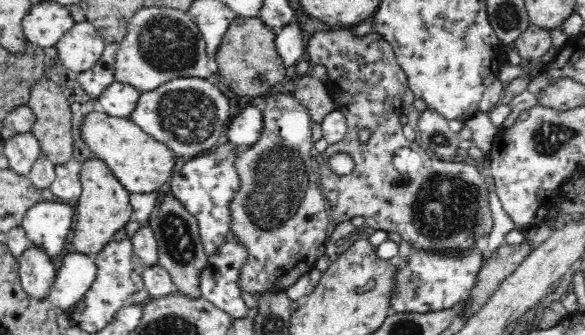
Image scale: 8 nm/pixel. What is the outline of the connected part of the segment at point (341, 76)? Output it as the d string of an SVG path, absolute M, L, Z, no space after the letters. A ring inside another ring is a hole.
M338 29L338 31L316 31L306 39L306 53L311 67L320 65L326 68L324 86L330 91L334 100L335 111L341 112L347 120L347 130L344 139L335 144L329 144L324 152L316 157L319 169L319 182L323 195L331 207L332 219L337 224L350 222L353 217L364 217L368 230L397 231L403 240L409 241L414 248L427 250L444 248L464 248L480 245L478 238L490 233L492 227L491 213L486 198L486 183L482 173L473 167L473 162L467 159L434 159L431 169L418 169L416 173L406 173L402 176L393 165L392 159L396 149L410 147L410 142L404 138L404 123L401 107L404 92L409 88L406 75L396 64L391 46L384 40L382 34L356 34L354 29ZM362 128L368 128L372 137L368 143L359 143L357 135ZM334 153L348 153L354 158L355 169L351 175L336 176L328 170L327 159Z

